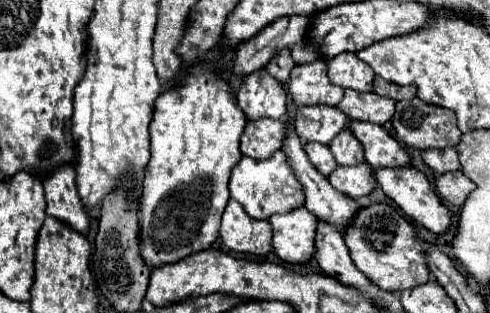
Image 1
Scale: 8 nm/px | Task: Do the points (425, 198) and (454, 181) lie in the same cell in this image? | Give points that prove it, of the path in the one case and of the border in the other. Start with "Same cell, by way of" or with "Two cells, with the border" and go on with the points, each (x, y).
Two cells, with the border (434, 186), (437, 195), (439, 195), (439, 197), (444, 201), (444, 204), (447, 204), (451, 208)

